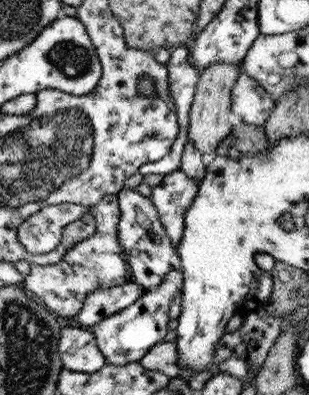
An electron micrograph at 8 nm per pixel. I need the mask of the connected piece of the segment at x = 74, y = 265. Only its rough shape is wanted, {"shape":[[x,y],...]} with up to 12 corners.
{"shape":[[118,193],[90,206],[94,235],[23,285],[58,316],[128,283]]}

